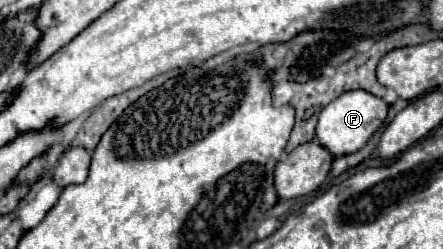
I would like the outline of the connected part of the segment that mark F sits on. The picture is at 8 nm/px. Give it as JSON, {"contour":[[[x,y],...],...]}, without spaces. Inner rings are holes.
{"contour":[[[363,90],[345,92],[321,110],[319,122],[317,122],[317,140],[333,156],[343,156],[343,154],[357,152],[367,144],[367,140],[373,136],[373,132],[381,128],[383,120],[387,118],[387,108],[389,106],[381,98],[377,98],[369,92],[363,92]]]}

